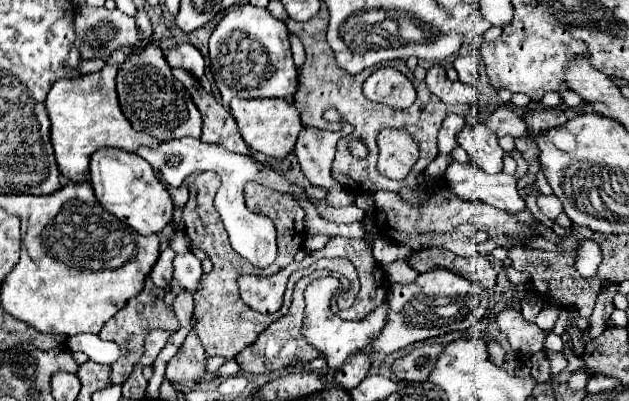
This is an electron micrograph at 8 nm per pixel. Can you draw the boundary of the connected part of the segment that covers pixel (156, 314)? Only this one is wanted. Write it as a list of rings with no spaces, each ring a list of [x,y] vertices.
[[[151,279],[145,281],[145,289],[143,293],[139,293],[135,299],[131,299],[113,319],[109,319],[99,337],[103,341],[115,341],[119,347],[121,347],[121,357],[111,365],[111,383],[113,385],[121,385],[129,373],[133,371],[133,367],[137,365],[137,361],[141,359],[143,355],[143,341],[145,341],[145,335],[153,329],[165,329],[165,331],[177,331],[179,329],[179,323],[177,323],[177,317],[175,313],[165,305],[163,301],[165,297],[165,289],[159,289],[153,285]]]

